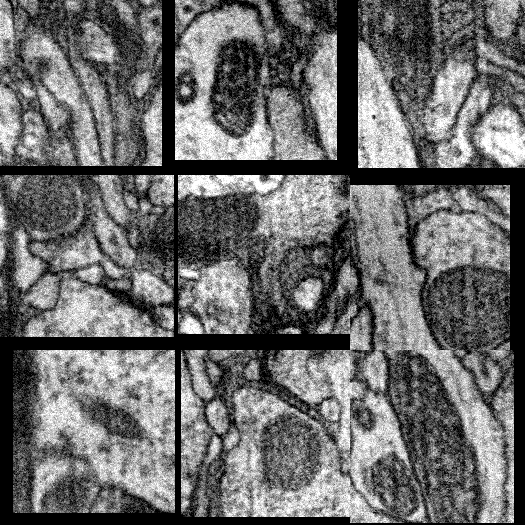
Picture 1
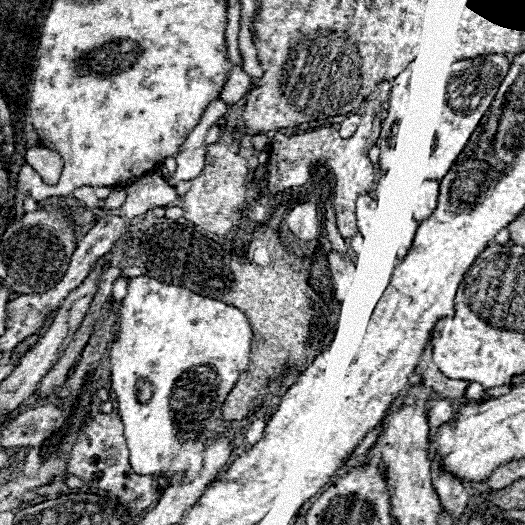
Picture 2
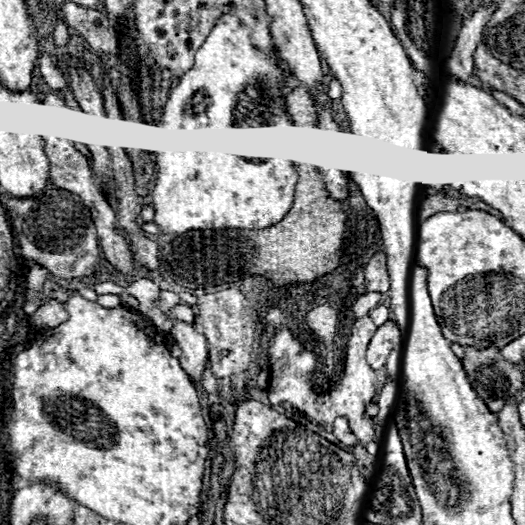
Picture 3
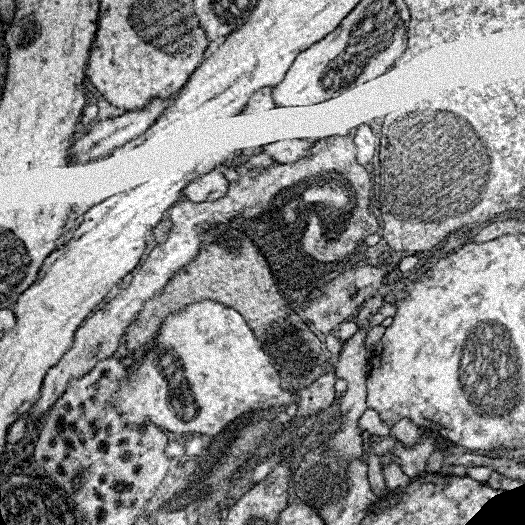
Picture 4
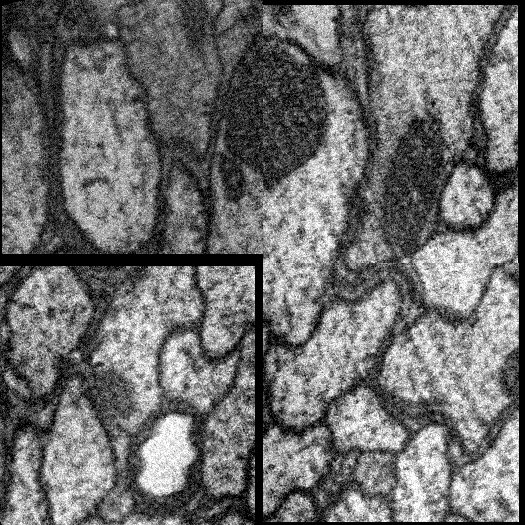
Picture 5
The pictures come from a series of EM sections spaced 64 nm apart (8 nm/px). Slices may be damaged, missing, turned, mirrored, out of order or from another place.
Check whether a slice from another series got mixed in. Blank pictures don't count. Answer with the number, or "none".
5

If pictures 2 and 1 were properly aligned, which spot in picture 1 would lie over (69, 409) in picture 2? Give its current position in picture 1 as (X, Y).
(113, 63)

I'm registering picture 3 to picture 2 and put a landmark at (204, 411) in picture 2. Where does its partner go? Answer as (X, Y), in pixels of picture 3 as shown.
(277, 91)

